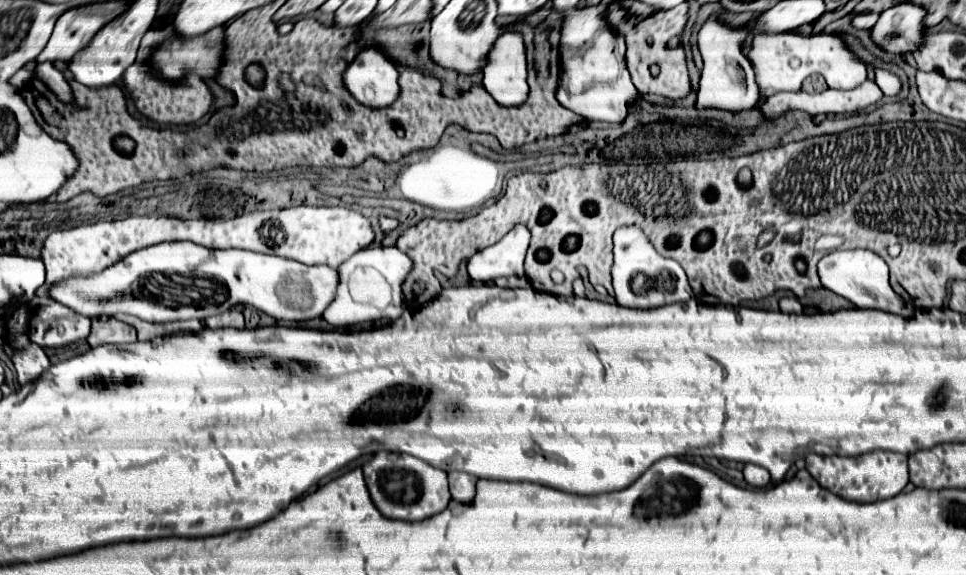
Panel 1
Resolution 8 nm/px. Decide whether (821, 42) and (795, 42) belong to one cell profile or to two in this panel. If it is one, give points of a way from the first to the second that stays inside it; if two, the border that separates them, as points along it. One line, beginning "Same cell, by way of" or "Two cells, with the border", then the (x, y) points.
Same cell, by way of (808, 44)

